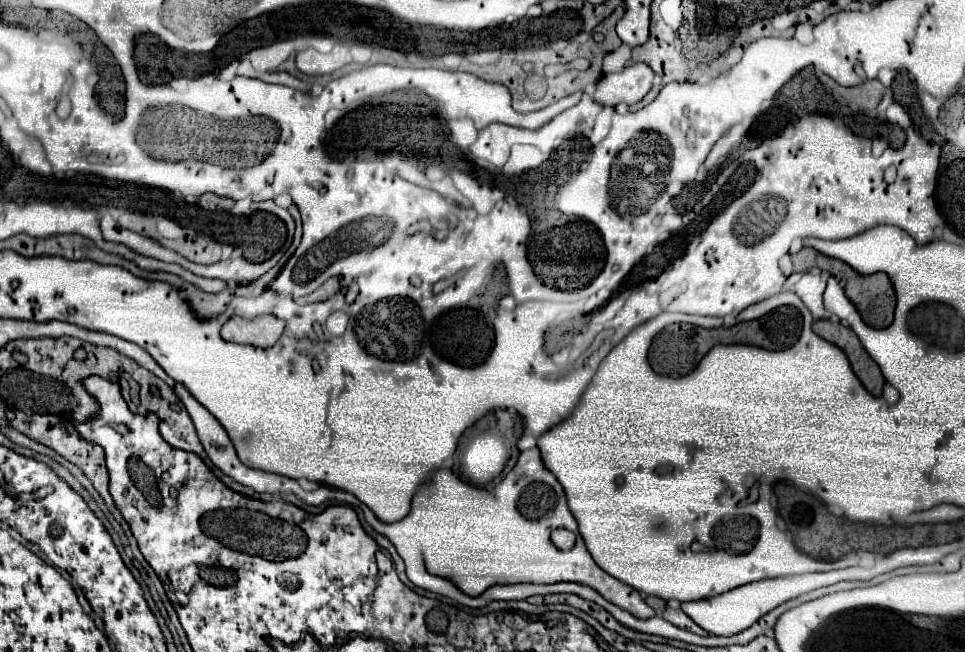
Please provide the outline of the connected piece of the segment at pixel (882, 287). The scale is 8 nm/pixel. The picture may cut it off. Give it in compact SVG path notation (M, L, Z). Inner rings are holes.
M803 247L800 253L786 254L780 257L779 267L784 273L786 266L796 267L796 271L803 273L808 272L809 269L820 267L822 271L828 271L832 275L836 275L836 279L844 281L844 289L846 289L846 297L856 305L858 313L862 315L864 323L870 325L870 327L876 327L876 329L882 329L882 327L888 327L894 319L894 305L896 305L896 297L894 297L894 285L890 281L890 277L886 273L874 273L874 275L860 275L858 271L854 271L850 265L844 267L842 261L836 261L836 259L830 259L818 251L814 251L813 248Z

